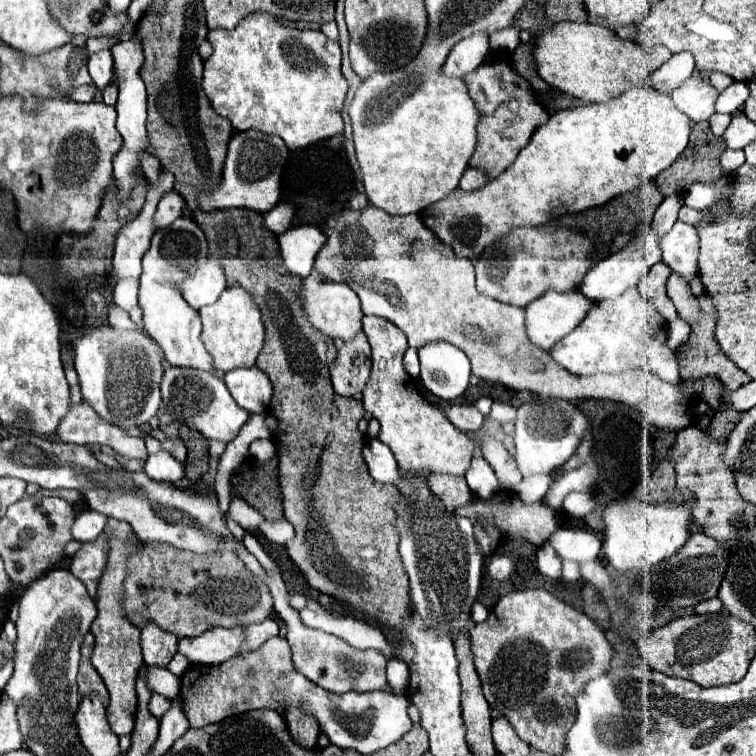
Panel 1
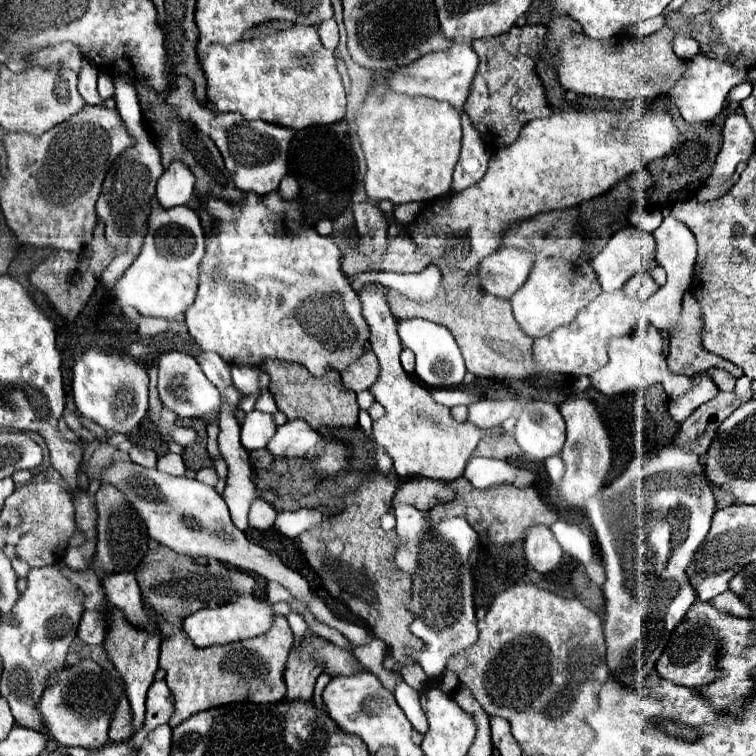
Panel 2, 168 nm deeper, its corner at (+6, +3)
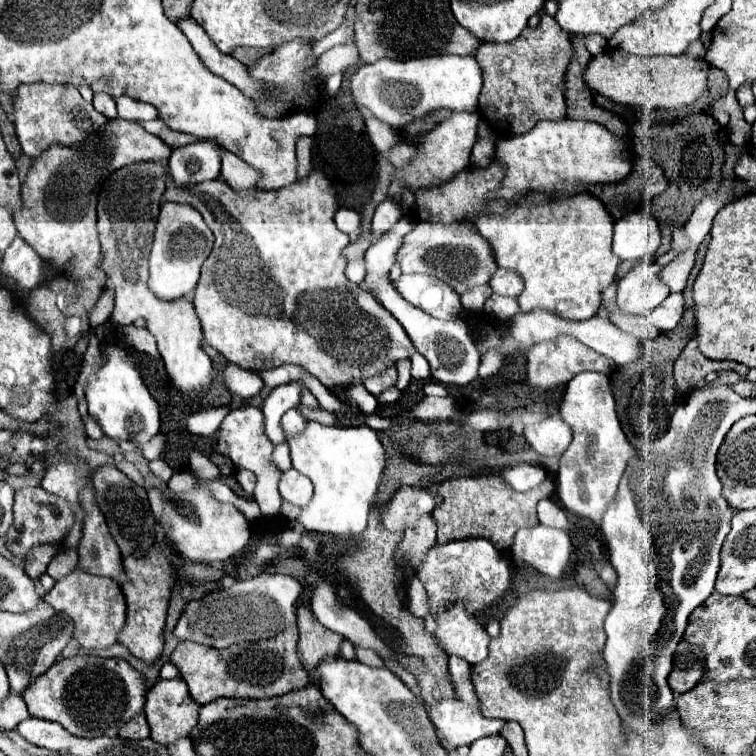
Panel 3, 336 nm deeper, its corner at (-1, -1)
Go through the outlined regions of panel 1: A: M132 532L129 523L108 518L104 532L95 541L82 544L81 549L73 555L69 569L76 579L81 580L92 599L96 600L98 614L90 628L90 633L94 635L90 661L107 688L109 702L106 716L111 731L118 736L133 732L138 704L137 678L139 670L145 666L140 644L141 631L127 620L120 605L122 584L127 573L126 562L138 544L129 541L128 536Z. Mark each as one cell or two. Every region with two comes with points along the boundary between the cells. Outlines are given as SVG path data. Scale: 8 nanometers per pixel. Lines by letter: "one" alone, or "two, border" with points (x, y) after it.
A: two, border (104, 532), (109, 538), (109, 554), (105, 569), (98, 582), (96, 599)

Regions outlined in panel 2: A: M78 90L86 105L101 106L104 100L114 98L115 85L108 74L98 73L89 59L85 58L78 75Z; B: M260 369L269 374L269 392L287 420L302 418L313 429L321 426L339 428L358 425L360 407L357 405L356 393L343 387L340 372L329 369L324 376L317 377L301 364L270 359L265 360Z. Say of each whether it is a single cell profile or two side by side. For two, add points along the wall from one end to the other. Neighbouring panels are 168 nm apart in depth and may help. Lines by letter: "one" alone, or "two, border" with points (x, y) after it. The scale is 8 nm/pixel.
A: two, border (98, 73), (97, 90), (103, 101)
B: one

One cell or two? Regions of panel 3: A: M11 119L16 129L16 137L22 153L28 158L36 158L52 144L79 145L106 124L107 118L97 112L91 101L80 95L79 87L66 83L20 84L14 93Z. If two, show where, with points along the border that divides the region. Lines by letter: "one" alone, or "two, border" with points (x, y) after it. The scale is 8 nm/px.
A: one

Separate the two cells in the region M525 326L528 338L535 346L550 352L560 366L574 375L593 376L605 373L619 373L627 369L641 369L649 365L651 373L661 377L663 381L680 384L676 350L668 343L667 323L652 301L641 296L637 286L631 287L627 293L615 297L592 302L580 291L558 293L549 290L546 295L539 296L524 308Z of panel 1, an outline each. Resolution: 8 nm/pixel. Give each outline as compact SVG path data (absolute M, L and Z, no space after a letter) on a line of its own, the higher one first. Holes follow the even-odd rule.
M637 286L627 293L593 302L587 315L574 330L559 340L550 355L574 375L593 376L641 369L649 365L651 373L663 381L680 384L676 350L668 343L667 323L652 301L641 296Z
M549 290L546 295L539 296L539 299L535 299L524 308L528 338L535 346L550 352L552 347L559 343L559 340L569 335L581 324L592 306L593 302L584 297L578 290L568 293Z

